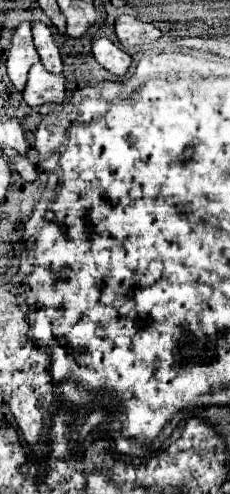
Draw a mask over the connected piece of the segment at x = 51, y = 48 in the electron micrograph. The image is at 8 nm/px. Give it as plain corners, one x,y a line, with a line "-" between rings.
36,22
32,26
32,38
34,38
34,46
42,58
42,64
48,72
52,74
62,74
62,60
60,60
60,52
54,44
54,38
52,38
52,32
46,24
42,22

